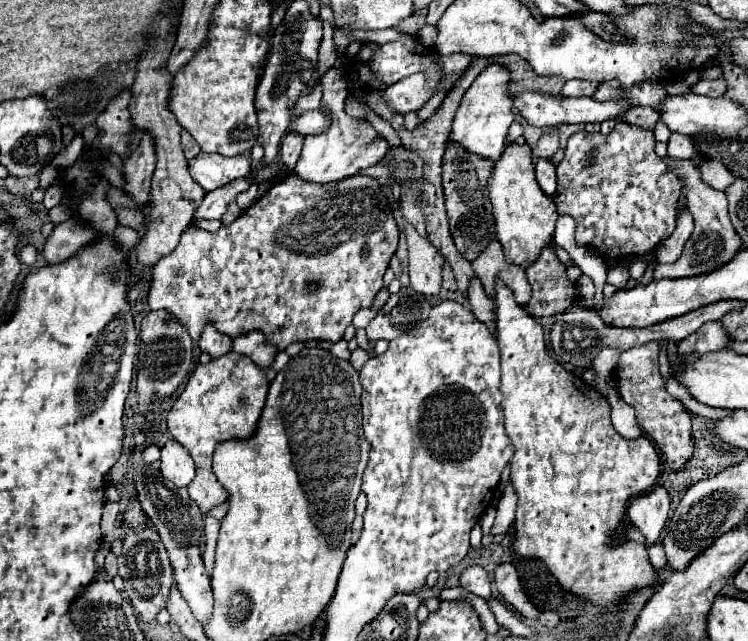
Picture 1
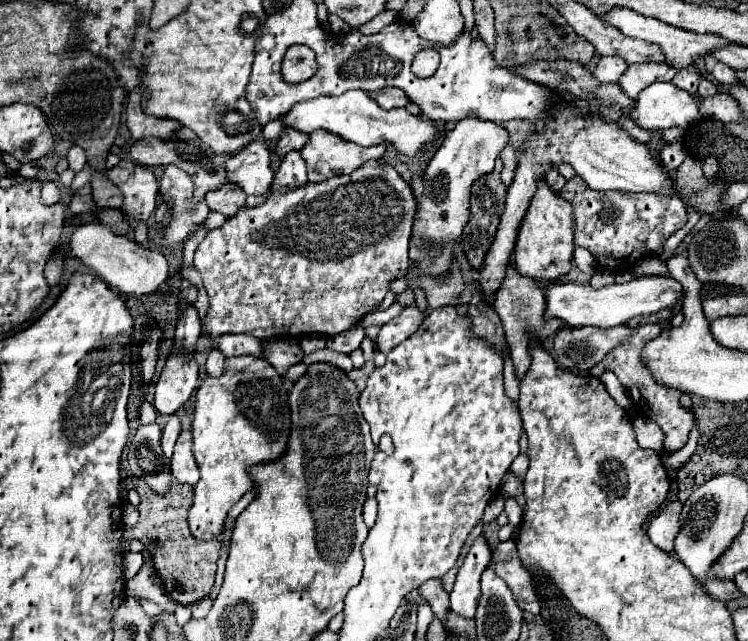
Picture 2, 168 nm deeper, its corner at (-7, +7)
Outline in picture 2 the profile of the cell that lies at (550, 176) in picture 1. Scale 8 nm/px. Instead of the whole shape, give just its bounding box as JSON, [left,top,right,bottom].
[546,168,566,192]

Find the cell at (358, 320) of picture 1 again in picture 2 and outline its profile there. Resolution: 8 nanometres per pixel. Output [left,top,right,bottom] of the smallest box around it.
[362,302,402,328]

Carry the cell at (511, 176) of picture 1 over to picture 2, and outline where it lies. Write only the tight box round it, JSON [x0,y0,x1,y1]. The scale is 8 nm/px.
[514,178,574,282]

